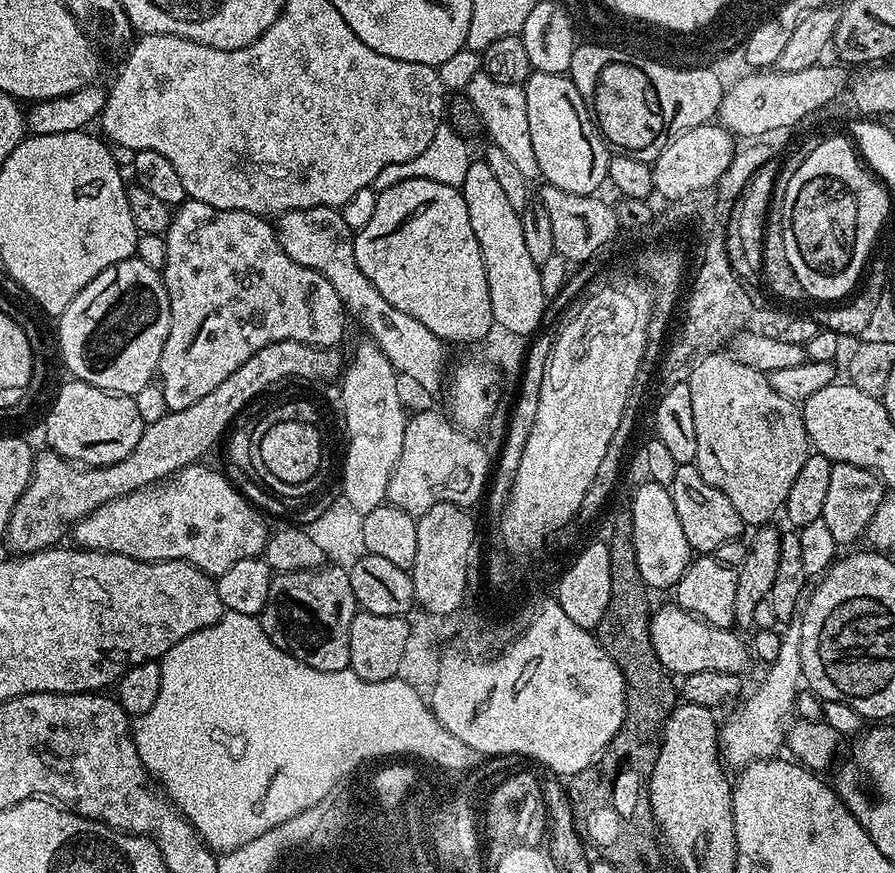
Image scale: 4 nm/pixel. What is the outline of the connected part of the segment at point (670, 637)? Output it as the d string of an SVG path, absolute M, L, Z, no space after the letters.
M669 606L651 613L650 629L652 645L656 651L658 662L669 674L683 678L690 674L698 674L702 670L722 670L723 672L743 673L743 668L750 660L750 648L735 636L735 631L707 624L698 620L682 608Z

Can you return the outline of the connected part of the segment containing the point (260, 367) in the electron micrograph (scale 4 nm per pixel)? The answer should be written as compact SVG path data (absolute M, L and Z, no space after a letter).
M283 340L282 342L274 342L270 346L262 346L262 350L258 350L258 354L246 358L246 362L242 362L242 366L238 366L238 370L234 370L234 374L230 374L230 378L226 378L226 382L214 386L214 390L210 390L210 394L206 394L206 398L198 398L198 402L194 402L194 406L186 406L186 410L178 410L177 412L169 411L162 418L158 418L158 422L146 424L142 438L138 438L138 446L134 446L134 450L130 454L126 454L126 458L122 458L122 462L114 462L101 468L89 468L71 460L65 460L57 452L44 450L41 456L39 453L33 459L30 482L10 514L6 542L16 551L13 552L16 554L40 552L44 548L59 545L63 541L60 539L63 536L67 537L70 529L81 518L90 515L98 506L128 496L140 488L159 485L175 476L186 465L195 464L204 458L204 455L219 442L220 435L228 427L227 432L233 427L234 421L232 422L232 419L255 396L262 395L271 384L276 384L279 380L286 379L287 376L301 376L304 380L324 380L323 382L335 381L341 375L346 363L345 357L343 355L340 357L340 350L336 346L317 348L315 344L303 344L293 340Z

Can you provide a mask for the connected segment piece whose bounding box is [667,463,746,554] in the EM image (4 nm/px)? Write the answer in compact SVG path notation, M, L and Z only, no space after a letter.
M695 463L677 464L674 470L674 482L667 485L669 494L674 498L674 510L678 510L678 522L682 522L682 531L686 533L686 542L690 542L693 553L714 554L722 542L741 539L740 531L746 528L744 520L730 506L730 498L722 494L710 482L706 482L696 469Z

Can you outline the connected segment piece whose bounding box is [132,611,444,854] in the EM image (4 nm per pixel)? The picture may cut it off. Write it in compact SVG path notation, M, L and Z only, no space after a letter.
M225 611L214 626L206 626L170 646L166 654L159 661L162 674L162 687L158 690L158 699L154 706L146 710L146 714L135 717L132 724L132 740L140 755L140 761L153 781L158 782L165 796L176 805L176 809L183 814L196 828L196 833L202 837L204 843L217 854L226 854L246 842L258 838L258 834L266 834L266 830L274 830L286 818L294 818L294 814L302 814L302 810L310 810L314 802L322 802L330 788L349 775L354 769L363 765L369 753L400 752L401 749L415 749L423 756L432 756L436 760L436 736L444 736L444 728L436 717L428 716L425 712L428 704L425 699L416 699L413 689L406 682L393 678L382 682L366 682L358 678L351 670L342 672L323 672L314 670L302 662L298 662L290 654L278 650L274 642L266 634L259 619L246 614Z

